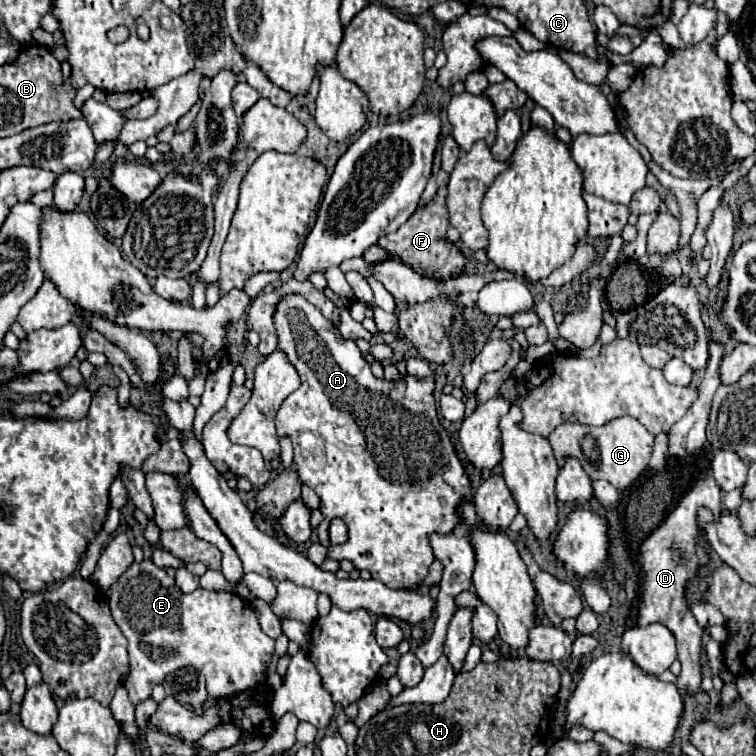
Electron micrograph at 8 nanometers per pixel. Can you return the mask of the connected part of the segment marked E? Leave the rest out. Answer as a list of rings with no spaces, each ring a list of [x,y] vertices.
[[[150,559],[132,563],[104,593],[114,621],[128,639],[130,669],[124,685],[134,705],[148,699],[152,687],[162,683],[168,673],[186,665],[194,665],[204,673],[208,695],[214,699],[236,695],[266,679],[266,669],[274,655],[274,639],[260,629],[252,605],[236,593],[198,587],[186,595]]]

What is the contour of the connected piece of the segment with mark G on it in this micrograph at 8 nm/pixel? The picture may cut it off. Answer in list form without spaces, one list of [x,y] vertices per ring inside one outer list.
[[[618,417],[602,427],[590,427],[590,425],[578,425],[578,423],[562,423],[558,425],[552,435],[548,437],[550,447],[554,449],[554,457],[558,465],[562,467],[562,459],[570,455],[570,459],[578,459],[588,473],[592,481],[604,479],[612,483],[618,491],[630,487],[646,469],[650,455],[652,455],[652,445],[654,445],[654,435],[648,433],[648,429],[636,421],[634,417]]]

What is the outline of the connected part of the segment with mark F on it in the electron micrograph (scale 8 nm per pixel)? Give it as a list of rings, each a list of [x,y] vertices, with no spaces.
[[[440,185],[432,201],[426,203],[424,207],[418,207],[418,211],[396,233],[378,239],[378,247],[386,251],[386,257],[398,257],[404,265],[412,267],[416,273],[438,281],[456,279],[470,265],[470,259],[446,237],[446,231],[450,227],[450,219],[448,219],[450,215],[444,199],[446,199],[446,185]]]

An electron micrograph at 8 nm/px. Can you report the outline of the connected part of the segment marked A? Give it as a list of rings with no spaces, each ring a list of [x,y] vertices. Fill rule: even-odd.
[[[290,295],[278,303],[274,325],[278,331],[278,349],[288,357],[302,379],[302,385],[288,395],[276,413],[276,431],[278,437],[292,439],[294,469],[298,471],[300,481],[320,497],[324,521],[316,531],[320,543],[328,549],[328,559],[348,559],[356,569],[370,571],[372,579],[382,581],[390,589],[420,589],[428,577],[428,567],[434,561],[428,537],[432,533],[452,533],[460,521],[460,505],[474,501],[470,479],[436,415],[434,375],[420,379],[406,373],[398,381],[374,377],[370,363],[356,343],[346,343],[338,329],[300,295]],[[304,431],[310,431],[316,437],[322,445],[322,457],[326,459],[304,457],[298,443]],[[334,517],[346,519],[350,527],[350,537],[344,545],[332,545],[328,541],[328,523]]]

